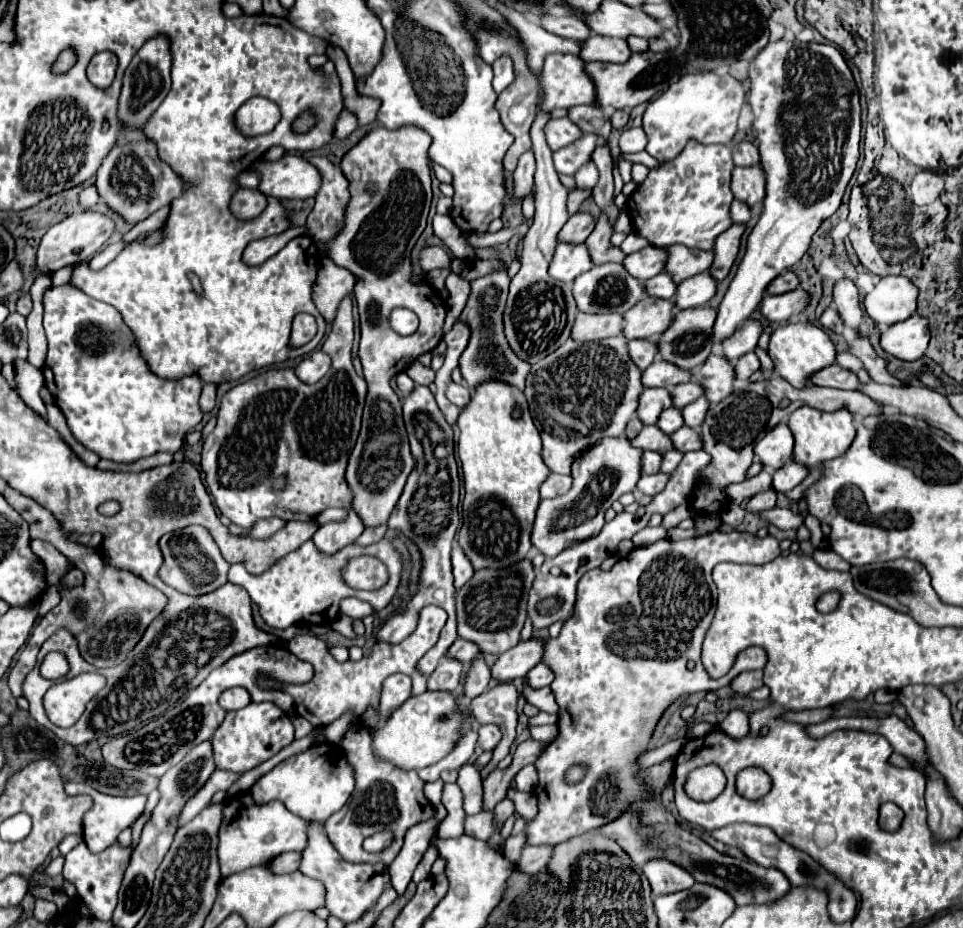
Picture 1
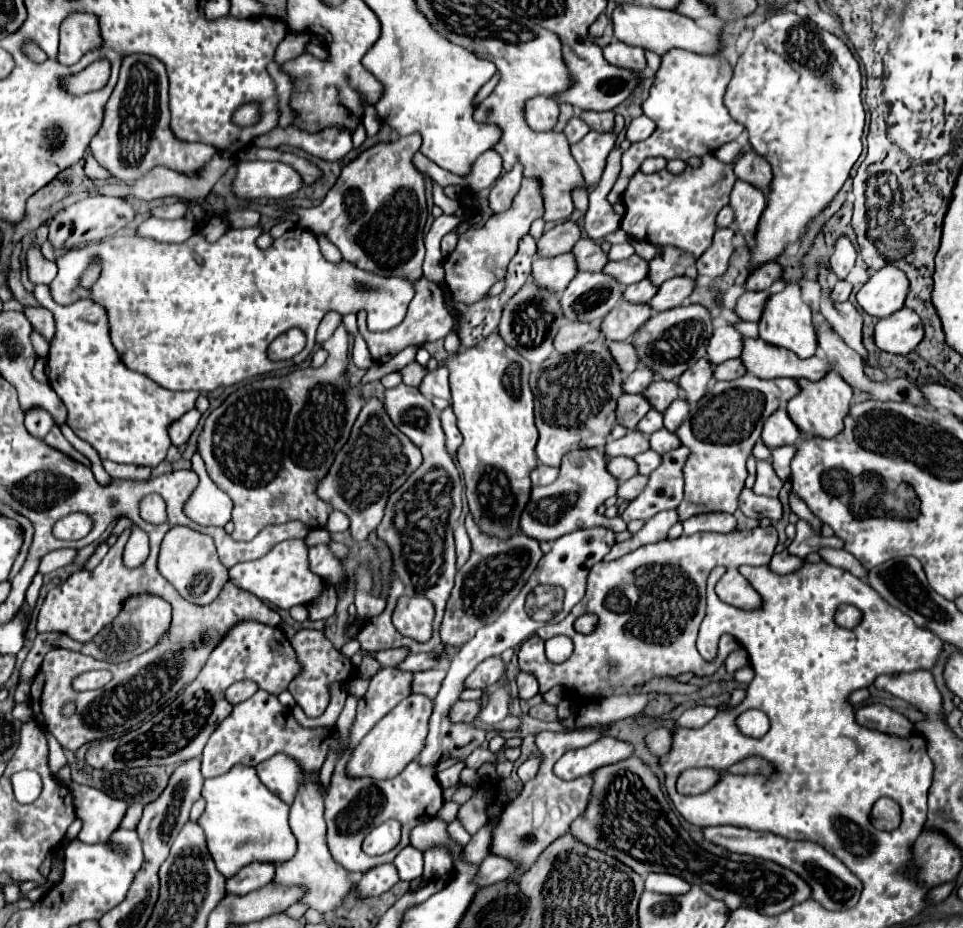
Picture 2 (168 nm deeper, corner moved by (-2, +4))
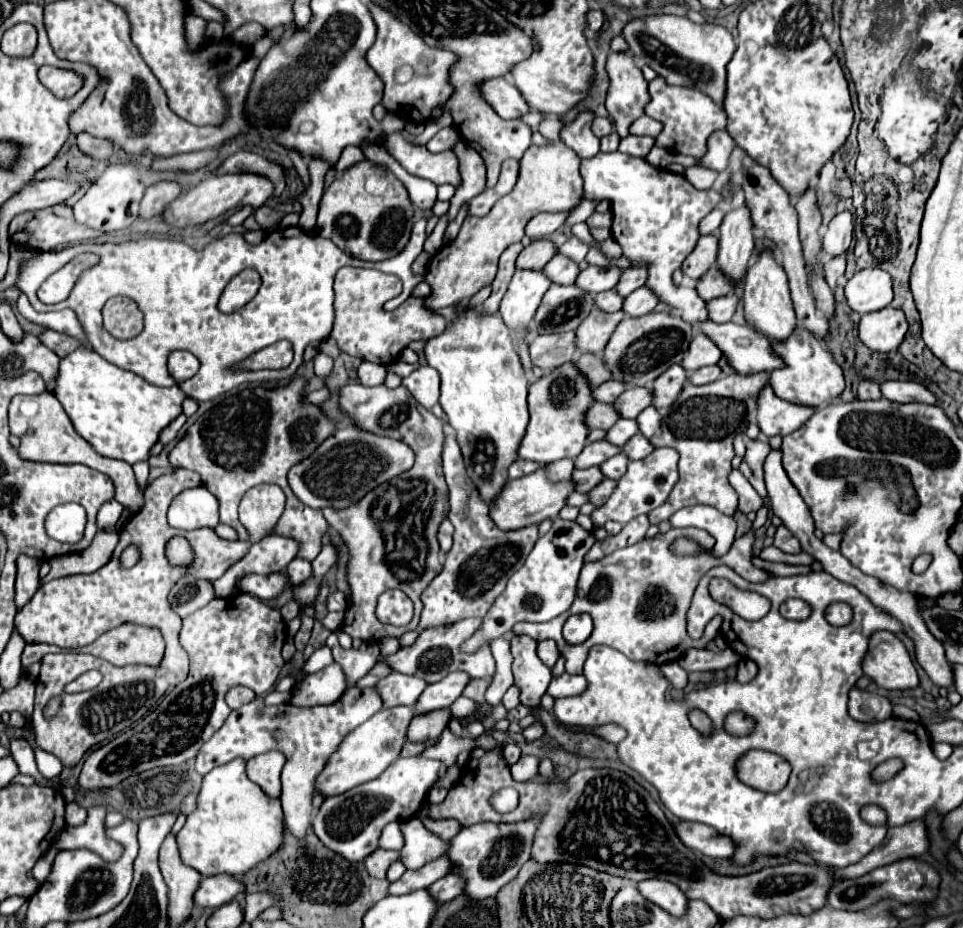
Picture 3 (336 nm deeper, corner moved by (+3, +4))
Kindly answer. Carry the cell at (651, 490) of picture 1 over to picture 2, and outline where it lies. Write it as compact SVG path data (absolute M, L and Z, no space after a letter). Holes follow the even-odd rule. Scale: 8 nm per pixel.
M638 475L638 477L632 477L630 481L624 481L620 487L618 487L618 497L626 499L626 501L632 501L640 495L640 491L646 487L648 483L648 477L646 475Z

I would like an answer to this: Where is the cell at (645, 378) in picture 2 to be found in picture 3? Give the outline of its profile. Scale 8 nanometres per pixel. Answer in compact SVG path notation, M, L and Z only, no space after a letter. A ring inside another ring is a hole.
M605 381L597 389L593 389L593 399L599 403L613 403L621 395L621 389L625 389L621 381Z

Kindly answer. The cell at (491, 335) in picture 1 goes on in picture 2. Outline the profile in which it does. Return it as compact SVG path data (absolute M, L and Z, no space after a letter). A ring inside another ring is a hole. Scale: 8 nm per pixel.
M524 179L518 195L514 197L514 203L508 211L492 215L484 227L480 229L468 229L460 235L456 249L446 257L444 271L446 271L446 283L452 291L452 297L460 303L472 305L478 301L488 299L490 287L506 275L506 267L512 261L518 241L528 233L534 219L542 217L542 197L538 183L534 179Z

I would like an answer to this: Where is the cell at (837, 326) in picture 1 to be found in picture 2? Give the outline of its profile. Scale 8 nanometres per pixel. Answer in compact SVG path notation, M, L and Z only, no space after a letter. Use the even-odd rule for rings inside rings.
M836 281L834 289L832 289L832 293L830 293L830 299L832 299L834 303L844 303L844 301L848 299L850 291L852 291L852 285L850 285L848 281Z

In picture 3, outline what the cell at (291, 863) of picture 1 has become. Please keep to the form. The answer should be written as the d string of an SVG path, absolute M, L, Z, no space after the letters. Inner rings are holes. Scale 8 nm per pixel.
M225 875L203 877L197 891L193 893L193 905L221 907L229 903L237 893L243 893L243 889L241 889L241 881L237 881L235 877L225 877Z

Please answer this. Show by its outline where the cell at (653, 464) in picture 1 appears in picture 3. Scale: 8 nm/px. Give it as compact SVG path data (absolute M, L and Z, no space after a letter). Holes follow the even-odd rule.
M589 467L583 471L575 469L571 475L571 481L573 481L577 493L589 493L589 489L593 489L593 485L597 485L603 479L605 477L601 477L601 471L597 467Z

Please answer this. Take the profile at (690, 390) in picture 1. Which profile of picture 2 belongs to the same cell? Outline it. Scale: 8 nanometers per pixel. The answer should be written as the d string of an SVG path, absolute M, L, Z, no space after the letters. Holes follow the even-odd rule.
M656 379L646 391L646 399L654 405L658 411L666 411L674 399L680 397L680 385L676 381L666 381L666 379Z

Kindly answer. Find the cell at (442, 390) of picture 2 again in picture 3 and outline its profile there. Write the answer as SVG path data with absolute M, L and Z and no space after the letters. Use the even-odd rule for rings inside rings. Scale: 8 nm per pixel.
M421 365L419 369L415 369L401 381L401 385L405 385L417 399L417 403L425 409L431 409L439 401L439 373L429 365Z

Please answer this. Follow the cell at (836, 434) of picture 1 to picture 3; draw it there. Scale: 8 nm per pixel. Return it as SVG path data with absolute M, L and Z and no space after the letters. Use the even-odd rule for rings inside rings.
M795 327L795 331L783 341L771 339L771 349L785 363L785 367L773 369L769 375L769 381L771 381L777 397L799 403L799 405L821 407L821 405L829 403L831 399L839 397L841 391L845 389L843 371L837 365L837 361L833 359L831 351L825 347L823 341L813 337L813 333L807 331L805 327Z

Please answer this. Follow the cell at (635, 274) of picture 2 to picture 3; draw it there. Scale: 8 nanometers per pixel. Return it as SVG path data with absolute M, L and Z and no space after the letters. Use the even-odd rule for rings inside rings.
M587 267L577 275L575 285L579 289L587 291L587 293L601 293L601 291L613 289L617 279L619 279L619 269L617 267L611 267L611 269Z

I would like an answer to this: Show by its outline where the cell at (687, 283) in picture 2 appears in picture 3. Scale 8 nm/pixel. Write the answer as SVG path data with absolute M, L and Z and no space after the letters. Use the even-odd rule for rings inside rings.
M637 289L623 299L621 311L629 317L641 317L653 311L655 305L657 305L657 297L653 297L653 293L645 293L645 289Z

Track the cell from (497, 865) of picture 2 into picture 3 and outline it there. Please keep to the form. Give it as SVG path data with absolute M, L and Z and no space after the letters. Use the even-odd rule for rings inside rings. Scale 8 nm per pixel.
M449 873L441 879L437 879L433 885L425 889L437 903L449 903L457 895L461 895L461 877Z

